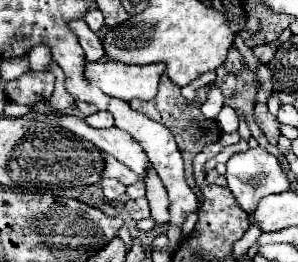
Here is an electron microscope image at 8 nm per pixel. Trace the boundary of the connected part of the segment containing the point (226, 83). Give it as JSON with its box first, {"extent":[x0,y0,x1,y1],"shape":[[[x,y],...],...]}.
{"extent":[196,46,270,146],"shape":[[[232,46],[228,50],[228,58],[216,70],[216,80],[210,84],[204,84],[202,88],[196,90],[198,100],[204,102],[212,86],[218,86],[222,90],[226,106],[234,108],[238,114],[242,114],[246,118],[246,124],[252,130],[252,138],[260,146],[270,146],[266,136],[254,122],[254,104],[256,104],[256,94],[260,90],[260,82],[258,82],[256,74],[246,66],[238,48]]]}

